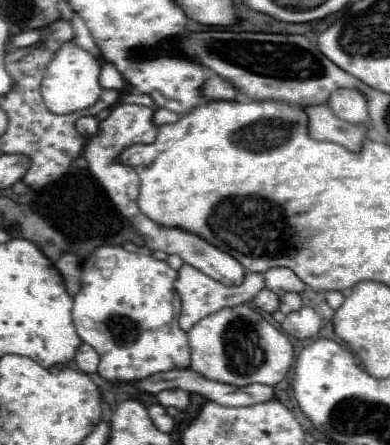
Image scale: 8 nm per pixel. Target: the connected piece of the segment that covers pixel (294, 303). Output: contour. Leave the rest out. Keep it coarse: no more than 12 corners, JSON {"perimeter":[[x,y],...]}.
{"perimeter":[[299,293],[281,297],[281,311],[291,313],[303,307]]}

